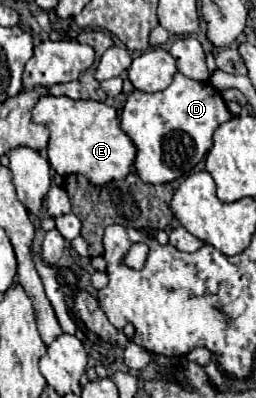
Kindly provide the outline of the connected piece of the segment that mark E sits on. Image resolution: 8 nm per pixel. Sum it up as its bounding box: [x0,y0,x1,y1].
[33,96,137,186]

